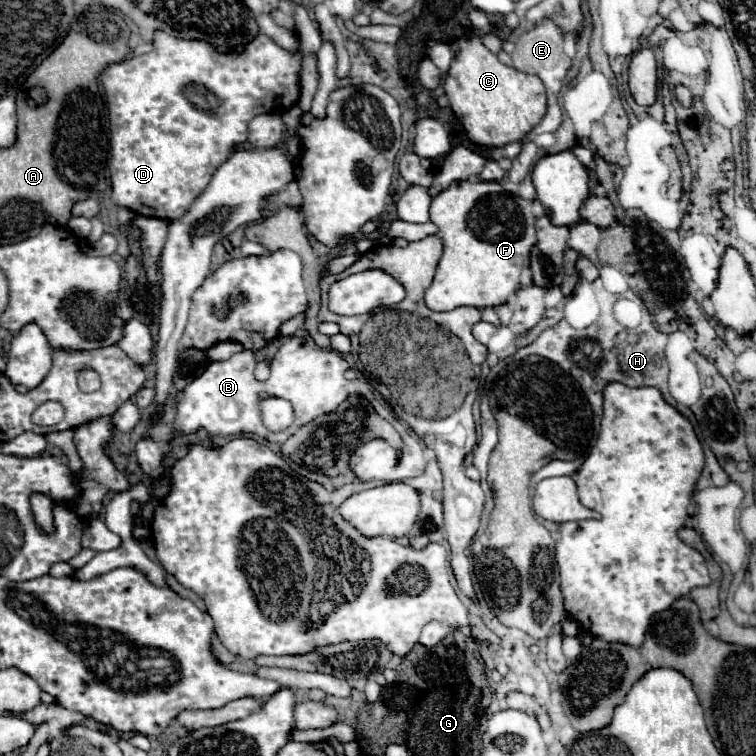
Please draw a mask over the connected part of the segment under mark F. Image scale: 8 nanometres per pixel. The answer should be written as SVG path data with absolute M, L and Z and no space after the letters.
M456 181L432 199L430 221L438 227L438 237L444 241L444 253L434 281L426 291L426 307L432 311L450 311L460 305L474 305L480 309L506 303L520 287L522 267L530 263L530 249L536 243L536 215L532 211L532 201L506 193L496 181Z

